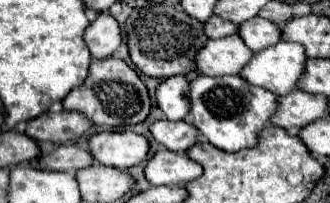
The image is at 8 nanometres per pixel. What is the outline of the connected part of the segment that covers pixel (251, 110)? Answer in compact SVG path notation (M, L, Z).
M200 75L190 83L190 115L188 121L222 151L240 151L258 145L258 135L270 125L270 117L278 109L278 97L264 87L246 83L240 75L206 77Z

